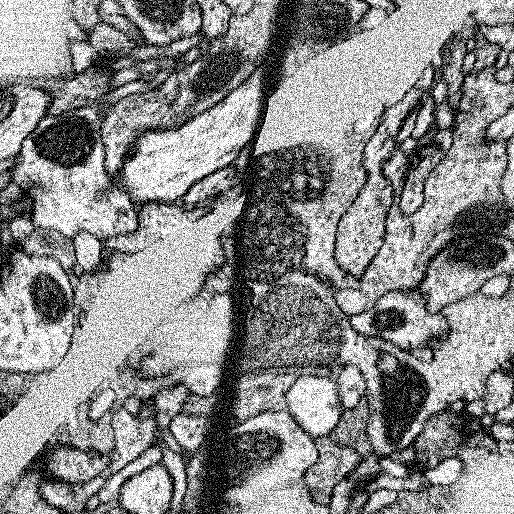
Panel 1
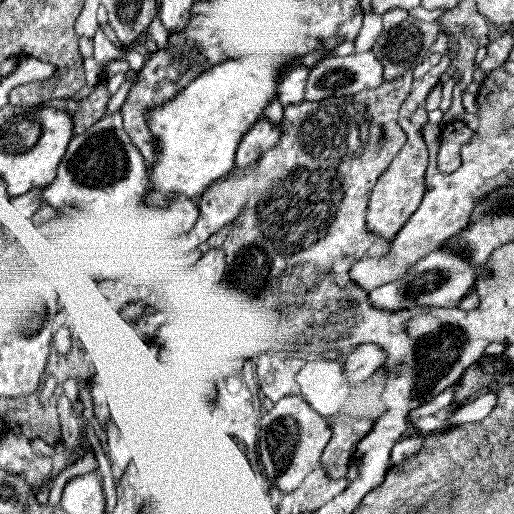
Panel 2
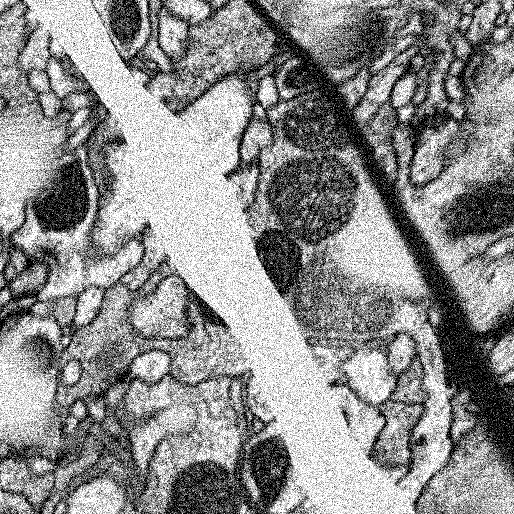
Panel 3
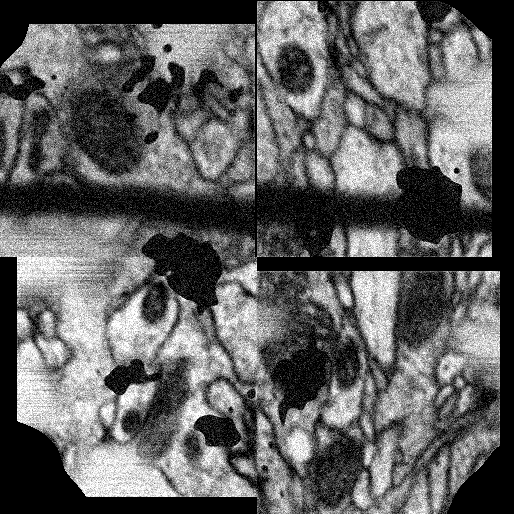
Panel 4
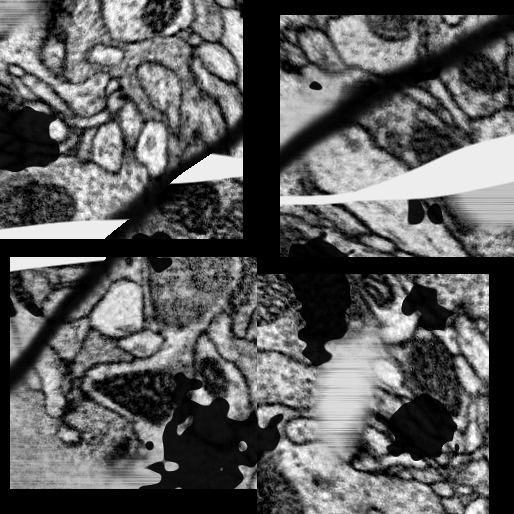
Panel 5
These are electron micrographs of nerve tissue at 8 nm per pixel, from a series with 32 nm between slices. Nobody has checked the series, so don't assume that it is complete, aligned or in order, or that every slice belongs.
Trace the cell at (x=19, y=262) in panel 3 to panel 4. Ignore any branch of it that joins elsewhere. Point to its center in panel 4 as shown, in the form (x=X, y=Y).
(x=376, y=123)

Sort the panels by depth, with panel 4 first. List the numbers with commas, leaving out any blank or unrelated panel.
4, 5, 1, 2, 3

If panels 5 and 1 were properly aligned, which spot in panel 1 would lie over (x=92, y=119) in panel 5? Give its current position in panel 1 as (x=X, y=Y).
(x=158, y=438)

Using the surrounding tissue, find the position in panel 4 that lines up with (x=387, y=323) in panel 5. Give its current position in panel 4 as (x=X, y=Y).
(x=332, y=406)

